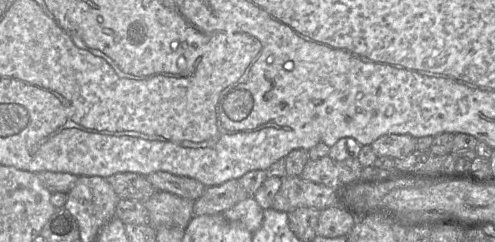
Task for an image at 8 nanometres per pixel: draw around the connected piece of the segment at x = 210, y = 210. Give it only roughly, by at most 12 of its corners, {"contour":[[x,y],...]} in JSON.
{"contour":[[239,179],[207,187],[194,216],[223,213],[249,194]]}

